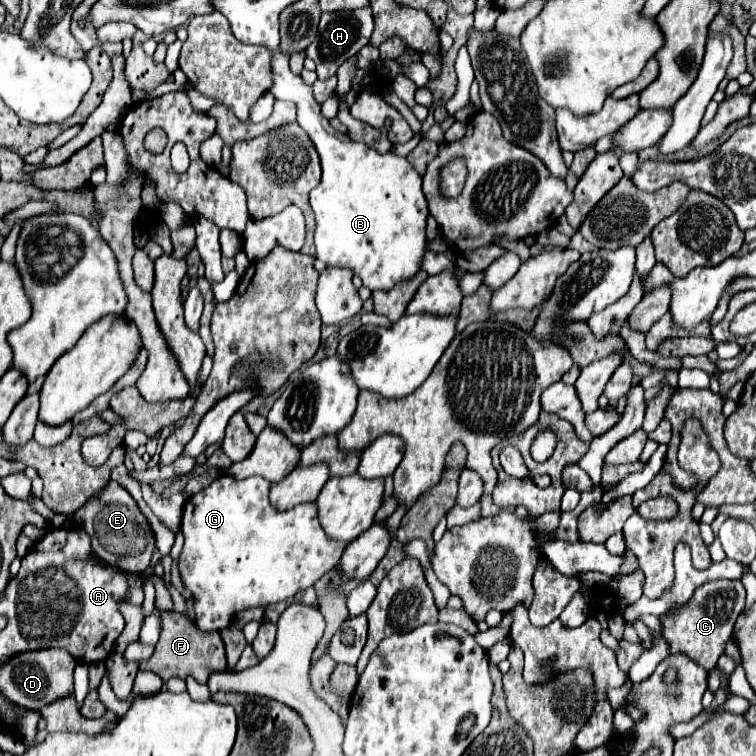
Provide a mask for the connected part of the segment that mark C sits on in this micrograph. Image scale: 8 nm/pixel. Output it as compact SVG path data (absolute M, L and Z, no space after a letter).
M719 579L701 585L695 595L681 607L681 611L677 611L673 617L661 619L663 635L671 645L671 653L687 653L697 665L705 667L707 671L713 669L743 607L745 587L741 581Z

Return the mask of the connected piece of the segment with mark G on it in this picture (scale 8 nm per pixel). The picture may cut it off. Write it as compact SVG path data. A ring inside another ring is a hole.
M223 475L207 485L203 491L191 495L185 503L181 519L181 533L185 537L185 545L179 555L179 573L185 589L193 593L195 625L203 633L221 631L225 629L225 625L233 625L235 615L245 609L267 607L271 603L293 599L295 593L315 585L341 559L345 543L333 541L325 535L317 519L315 503L303 503L279 513L269 505L269 485L271 483L263 477L247 477L239 481Z

